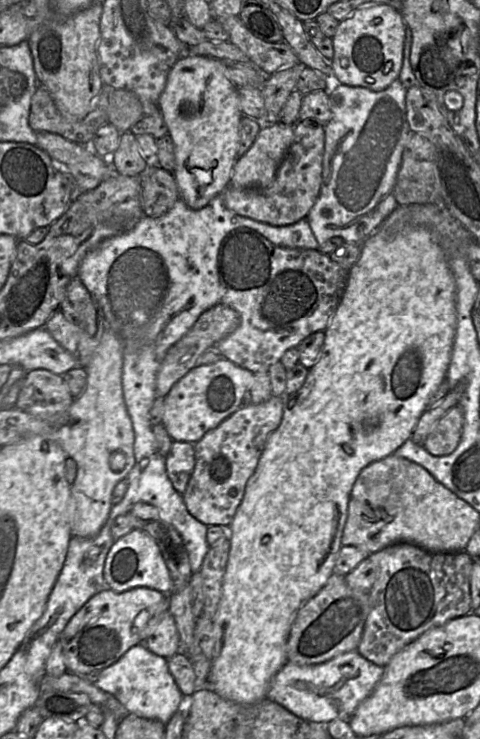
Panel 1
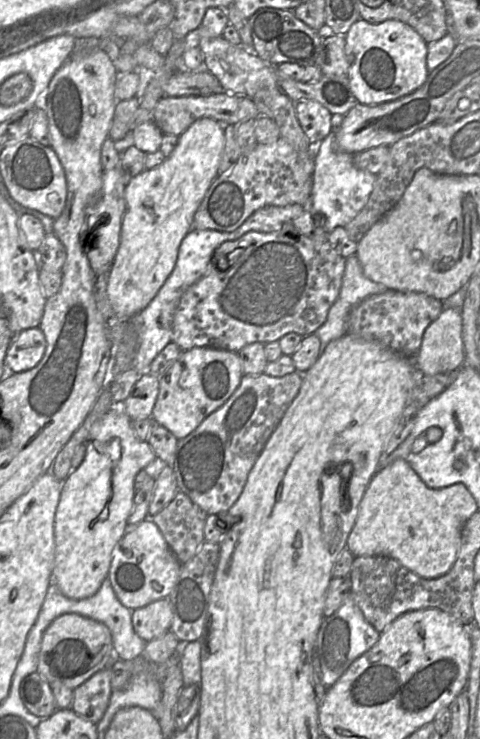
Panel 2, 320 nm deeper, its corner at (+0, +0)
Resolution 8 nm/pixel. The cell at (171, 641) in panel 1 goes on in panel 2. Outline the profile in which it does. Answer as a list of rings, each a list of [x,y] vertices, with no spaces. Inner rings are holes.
[[[161,598],[132,611],[136,633],[146,642],[162,636],[171,629],[173,609],[168,598]]]

